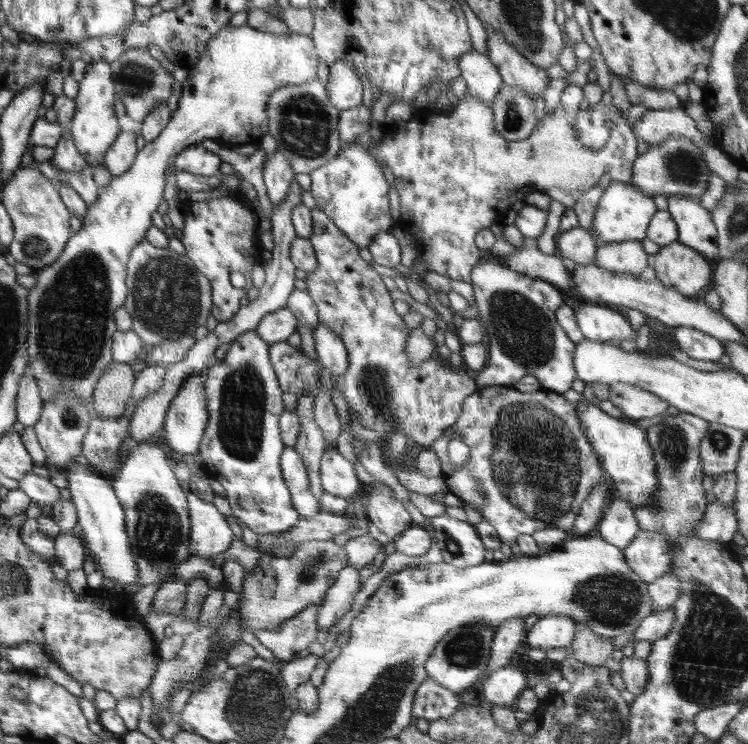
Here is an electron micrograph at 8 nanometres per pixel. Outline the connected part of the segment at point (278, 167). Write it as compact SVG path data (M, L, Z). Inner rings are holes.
M276 151L268 156L264 163L263 179L273 211L286 199L291 182L297 176L281 152Z

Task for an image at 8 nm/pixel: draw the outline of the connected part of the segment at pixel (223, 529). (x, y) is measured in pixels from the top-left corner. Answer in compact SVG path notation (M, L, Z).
M194 493L187 494L190 519L191 556L212 558L221 556L235 536L227 524L226 516L206 500L200 499Z

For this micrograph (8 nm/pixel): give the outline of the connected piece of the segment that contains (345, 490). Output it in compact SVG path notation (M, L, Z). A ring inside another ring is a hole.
M336 448L324 452L319 472L326 493L353 499L365 490L353 465Z

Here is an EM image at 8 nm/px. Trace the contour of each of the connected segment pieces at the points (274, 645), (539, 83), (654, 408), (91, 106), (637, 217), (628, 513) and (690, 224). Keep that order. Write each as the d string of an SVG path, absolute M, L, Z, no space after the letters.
M309 606L294 618L285 620L278 632L259 630L254 634L281 664L288 664L296 652L307 649L315 641L319 629L315 619L318 611L319 606Z
M484 27L488 40L486 56L498 69L503 82L525 90L533 99L537 98L538 93L544 93L550 81L545 69L530 64L506 42L503 34L497 33L492 27Z
M625 382L610 385L608 400L622 410L623 418L632 420L652 419L652 417L659 419L670 406L666 400Z
M98 60L87 65L85 75L79 81L78 94L74 99L76 113L65 127L70 132L77 149L83 154L87 168L94 168L104 163L106 151L113 145L120 132L116 113L114 113L114 100L118 96L115 94L113 70L110 64L110 62Z
M611 182L596 208L592 222L593 236L600 243L622 242L626 240L642 240L645 237L650 219L657 211L651 197L646 197L632 184Z
M613 499L604 509L596 534L618 548L626 548L638 535L635 508L622 499Z
M674 194L668 197L667 211L672 215L678 227L678 242L697 250L710 262L718 261L717 230L711 212L700 205L700 198Z

